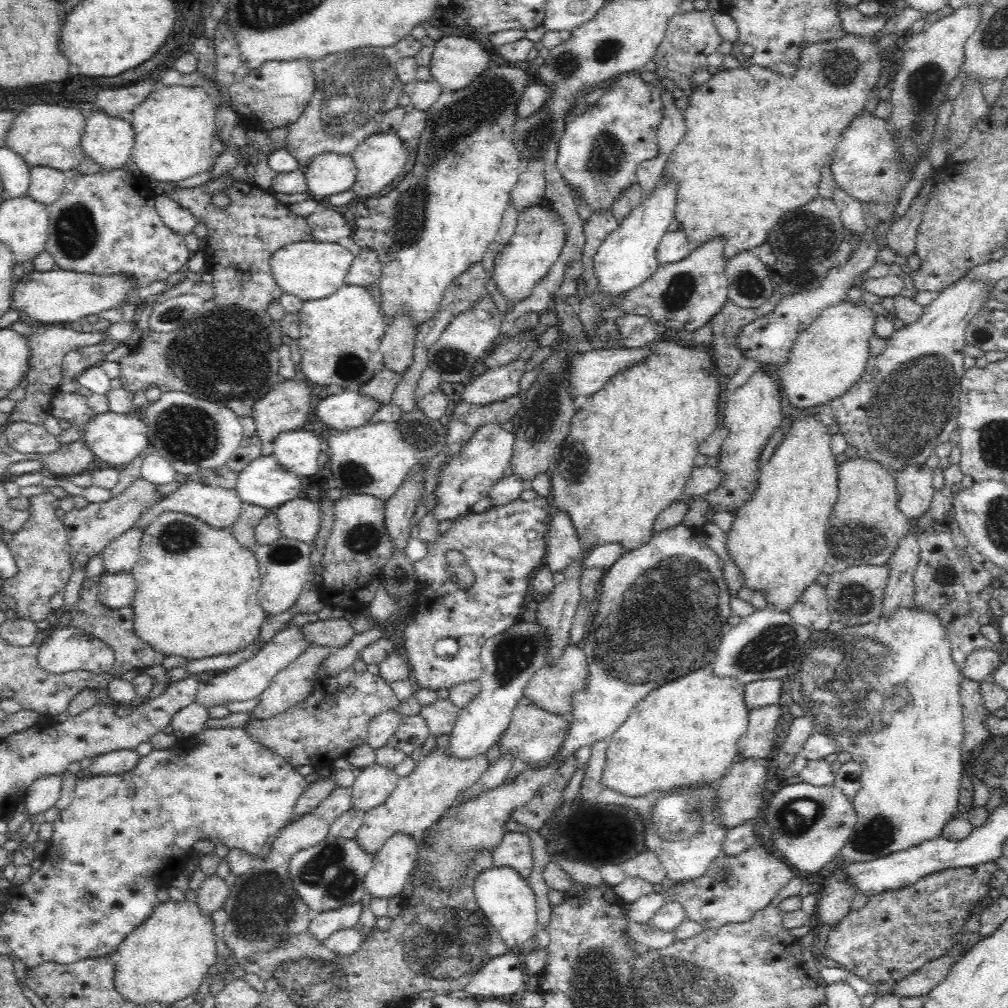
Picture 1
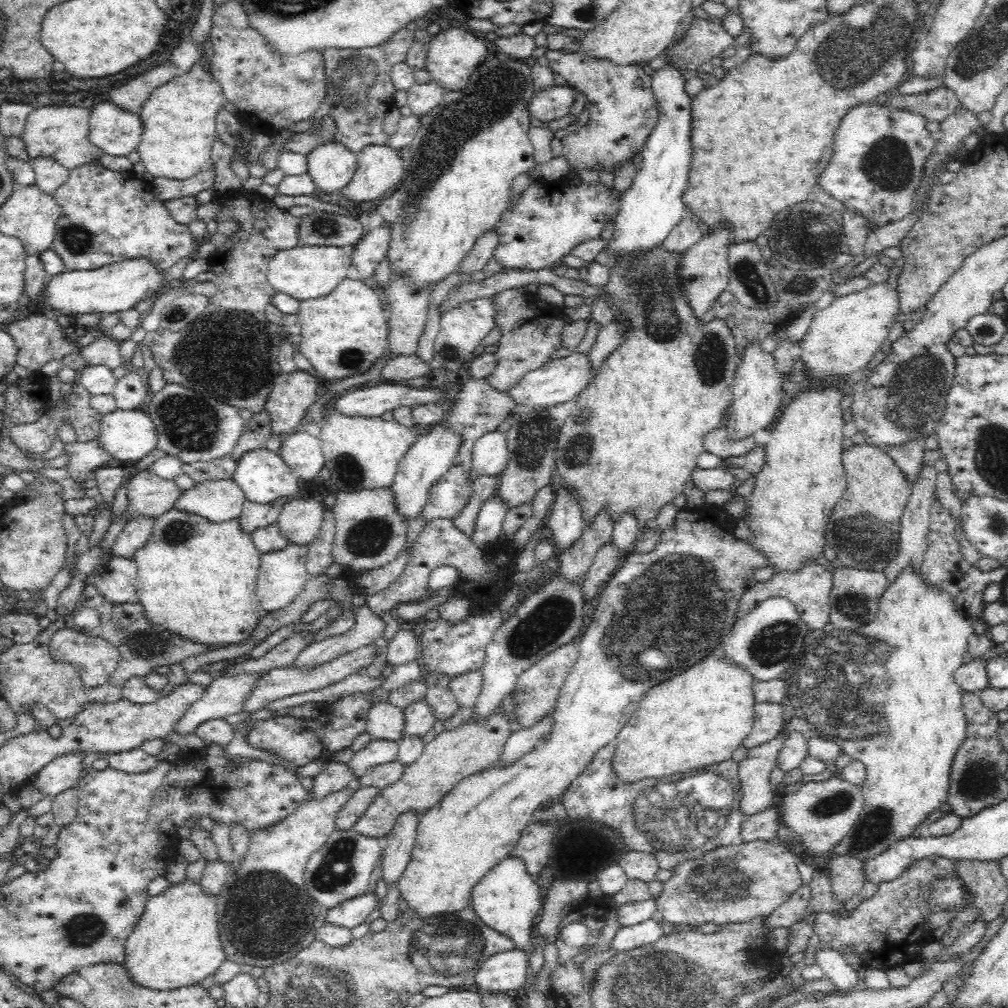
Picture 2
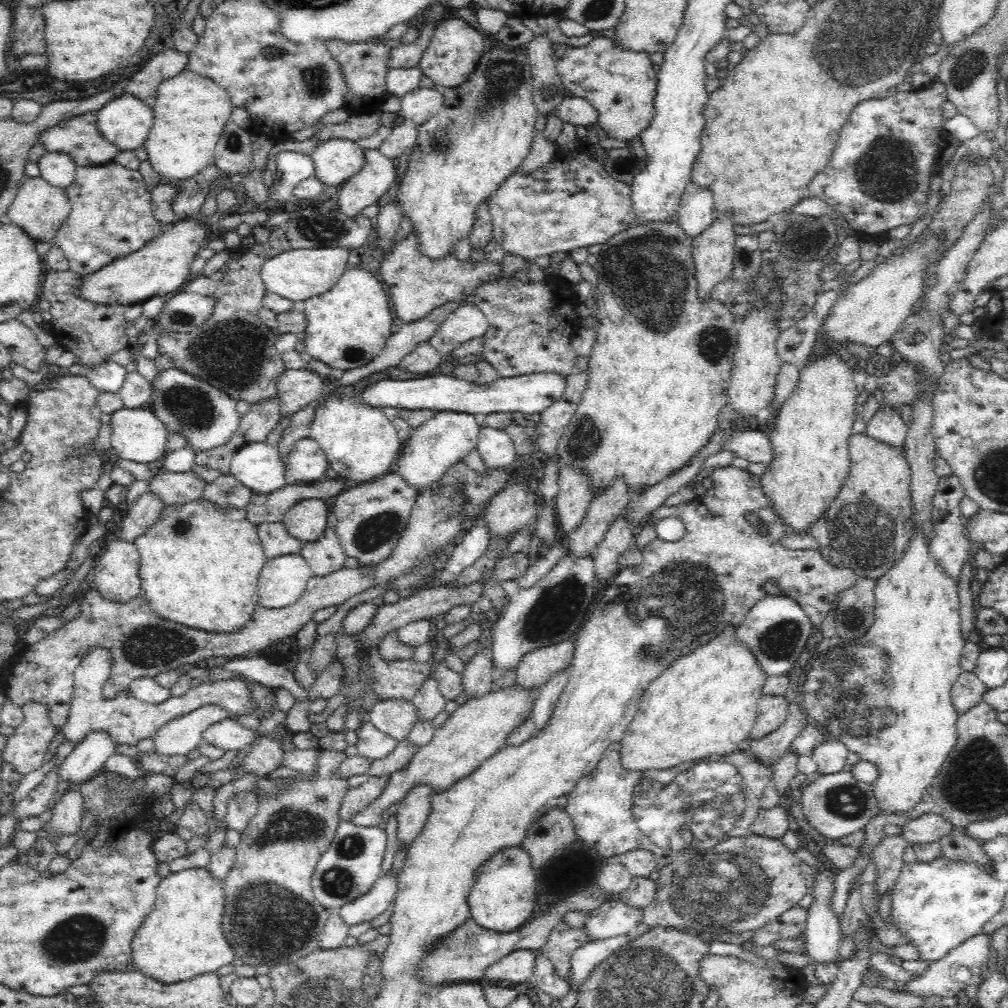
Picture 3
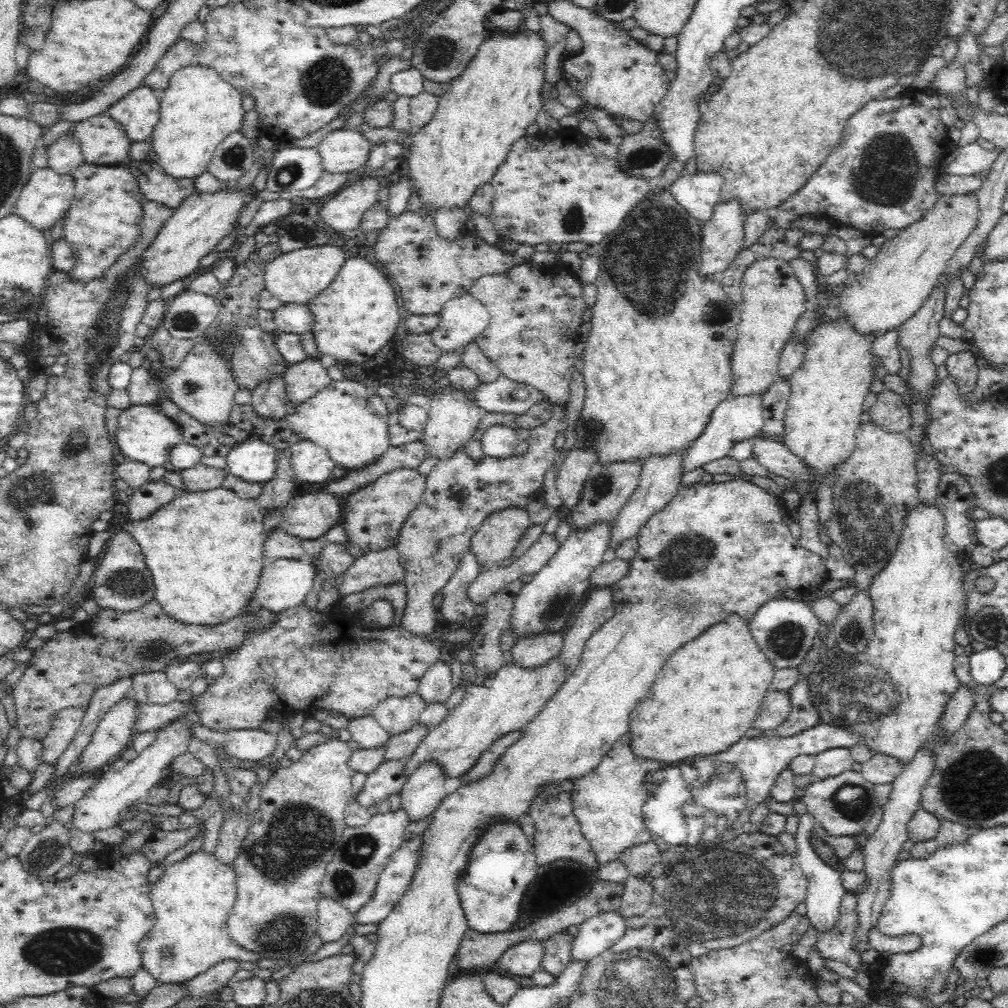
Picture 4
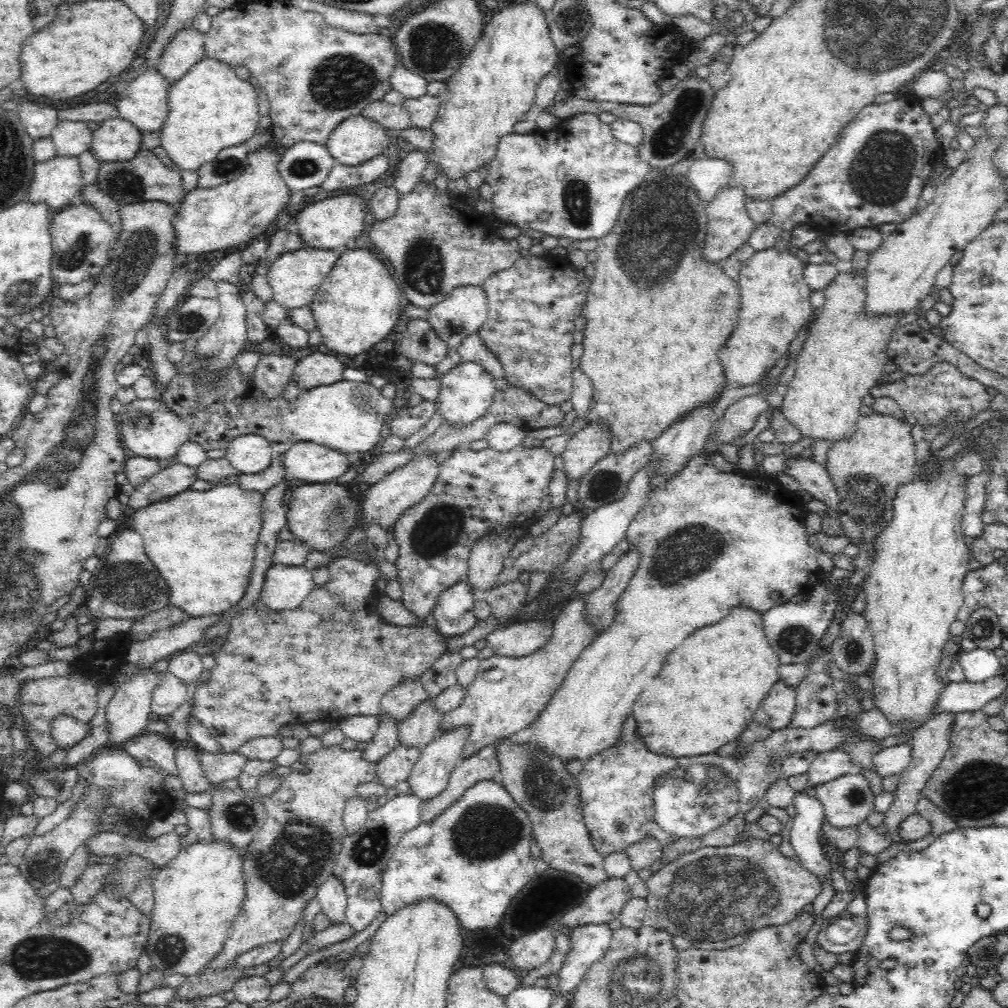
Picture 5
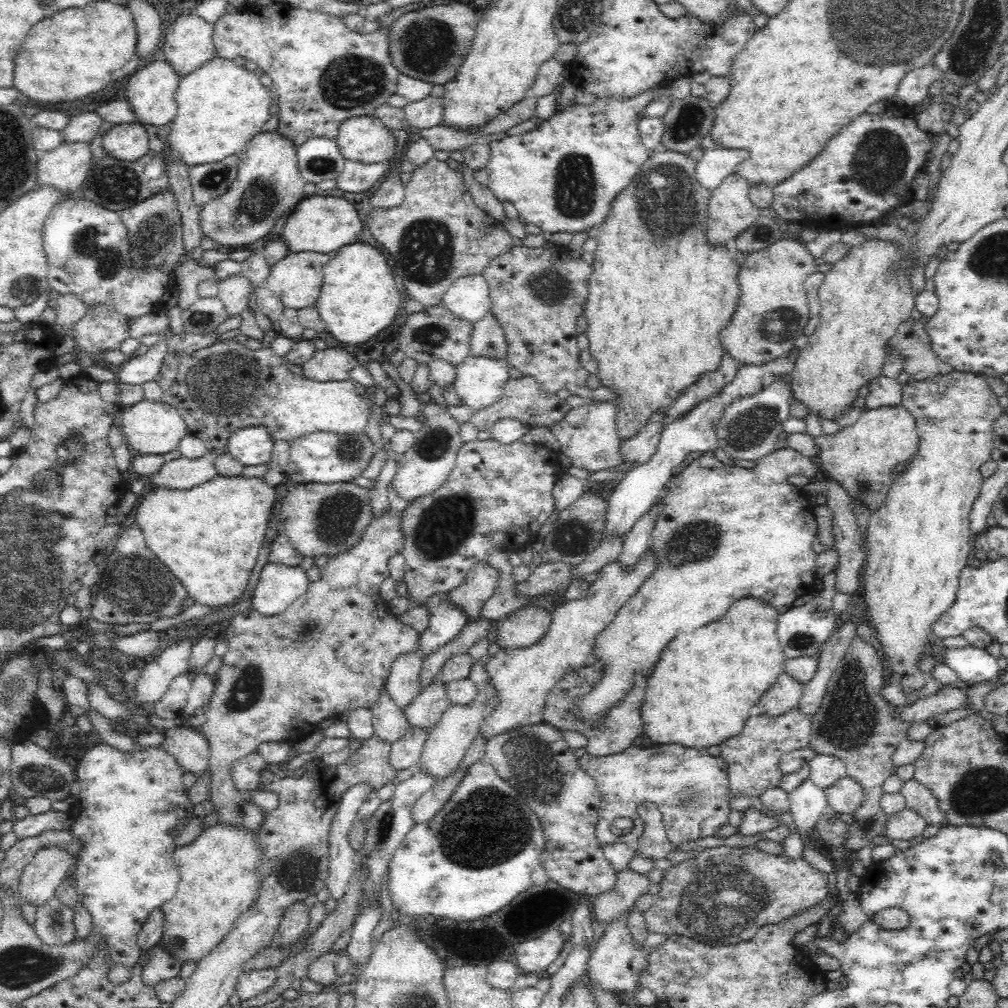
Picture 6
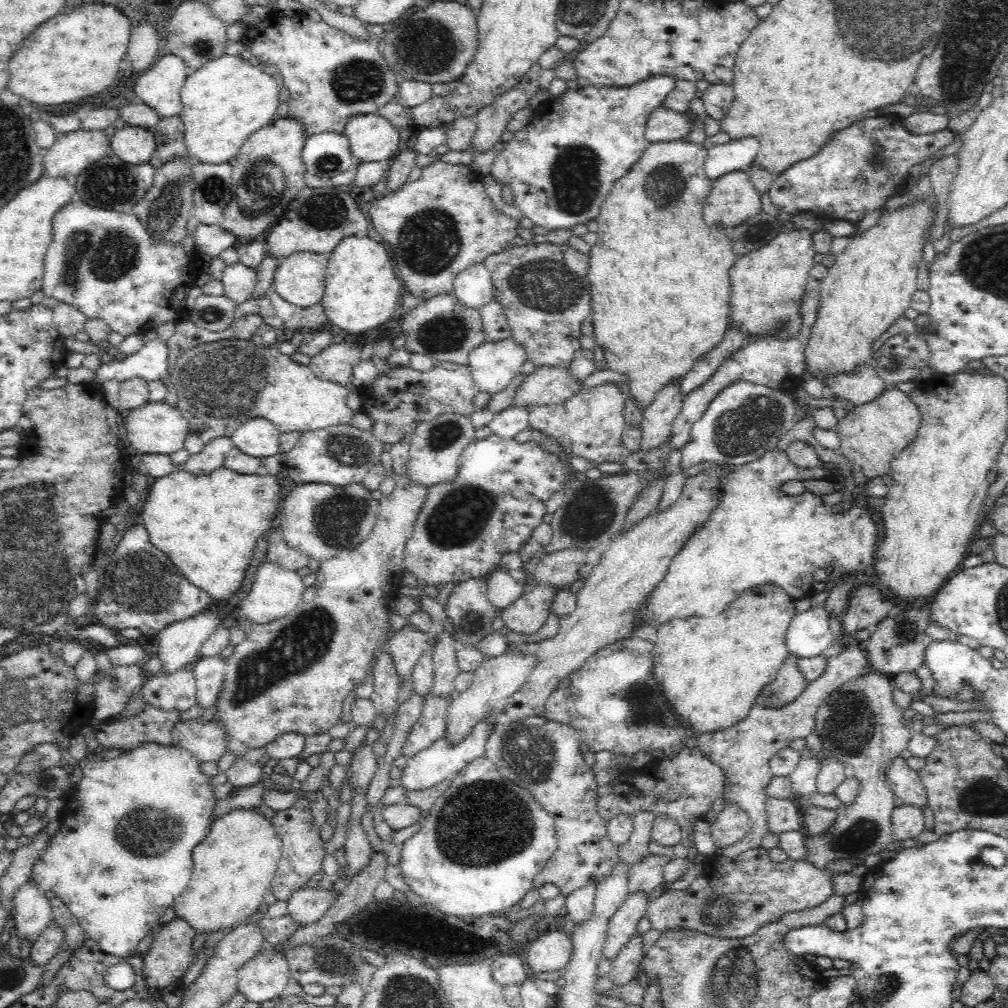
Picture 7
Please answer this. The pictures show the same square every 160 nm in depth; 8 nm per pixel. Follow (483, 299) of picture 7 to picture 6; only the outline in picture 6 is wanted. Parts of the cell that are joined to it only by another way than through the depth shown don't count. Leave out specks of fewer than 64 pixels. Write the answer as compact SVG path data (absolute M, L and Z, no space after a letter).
M483 273L456 278L442 303L462 320L475 323L491 310L489 286Z

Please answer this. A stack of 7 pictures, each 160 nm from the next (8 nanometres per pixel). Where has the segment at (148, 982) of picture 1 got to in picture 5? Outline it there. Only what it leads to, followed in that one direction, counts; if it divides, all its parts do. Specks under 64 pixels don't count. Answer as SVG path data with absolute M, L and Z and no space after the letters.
M200 840L180 849L178 856L160 868L151 882L155 905L151 931L145 944L152 967L166 976L171 974L196 975L204 966L222 952L223 944L245 899L243 877L243 850L234 848L227 840Z

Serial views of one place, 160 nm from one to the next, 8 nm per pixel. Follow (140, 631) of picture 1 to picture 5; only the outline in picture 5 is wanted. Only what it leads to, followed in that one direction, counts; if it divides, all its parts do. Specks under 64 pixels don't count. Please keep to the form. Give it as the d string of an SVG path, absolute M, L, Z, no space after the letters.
M234 483L217 485L204 491L190 488L164 500L144 504L144 508L134 512L132 528L142 536L146 555L168 583L171 606L182 609L186 617L202 617L221 614L240 601L246 593L260 542L263 502L262 492Z

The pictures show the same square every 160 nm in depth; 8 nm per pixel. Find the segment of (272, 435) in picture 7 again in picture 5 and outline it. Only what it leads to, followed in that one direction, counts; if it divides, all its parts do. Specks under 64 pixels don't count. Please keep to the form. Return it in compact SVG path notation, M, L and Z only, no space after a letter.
M259 433L242 434L227 446L227 459L243 474L256 474L264 470L272 458L271 444Z

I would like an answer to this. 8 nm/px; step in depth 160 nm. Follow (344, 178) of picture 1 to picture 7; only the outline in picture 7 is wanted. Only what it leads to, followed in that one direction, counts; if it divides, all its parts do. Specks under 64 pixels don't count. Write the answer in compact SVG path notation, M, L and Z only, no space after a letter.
M376 113L353 116L346 124L345 133L354 158L363 162L386 161L400 146L396 126Z

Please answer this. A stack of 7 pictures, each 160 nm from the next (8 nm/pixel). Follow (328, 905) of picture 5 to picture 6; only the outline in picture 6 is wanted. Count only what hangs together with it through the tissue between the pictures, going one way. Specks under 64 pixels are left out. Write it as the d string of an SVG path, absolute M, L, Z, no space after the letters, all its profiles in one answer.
M362 780L350 786L340 798L340 806L328 833L329 875L325 882L331 897L336 900L342 898L355 868L356 852L350 846L348 833L354 828L360 806L366 797L374 792L375 790Z

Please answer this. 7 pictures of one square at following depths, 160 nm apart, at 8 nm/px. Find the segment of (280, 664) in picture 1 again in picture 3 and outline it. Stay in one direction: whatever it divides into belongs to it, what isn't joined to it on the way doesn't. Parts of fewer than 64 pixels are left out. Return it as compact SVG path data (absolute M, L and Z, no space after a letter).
M206 705L195 711L169 720L152 736L154 748L148 755L158 757L184 756L202 743L203 732L211 724L228 719L229 712L222 707Z

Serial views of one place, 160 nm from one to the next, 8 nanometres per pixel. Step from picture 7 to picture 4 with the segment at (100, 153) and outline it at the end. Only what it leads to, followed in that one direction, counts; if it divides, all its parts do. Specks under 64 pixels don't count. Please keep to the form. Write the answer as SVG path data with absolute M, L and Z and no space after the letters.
M50 167L34 168L18 202L15 204L14 213L27 220L34 228L49 231L56 222L66 216L75 194L75 180L72 174L60 174Z

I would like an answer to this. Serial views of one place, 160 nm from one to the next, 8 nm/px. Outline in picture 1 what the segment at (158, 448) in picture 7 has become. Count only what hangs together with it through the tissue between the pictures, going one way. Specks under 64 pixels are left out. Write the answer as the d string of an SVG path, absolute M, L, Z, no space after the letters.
M104 412L95 414L87 425L85 425L84 442L85 446L99 460L108 462L108 466L121 468L130 464L134 458L146 451L150 446L148 440L148 429L144 419L137 412L118 414L117 412Z

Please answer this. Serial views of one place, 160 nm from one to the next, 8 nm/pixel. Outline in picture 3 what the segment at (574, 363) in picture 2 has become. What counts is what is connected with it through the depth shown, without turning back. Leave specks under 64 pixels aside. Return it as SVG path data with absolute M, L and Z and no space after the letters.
M534 373L510 378L499 376L490 384L476 384L447 374L412 380L386 379L366 388L361 395L361 401L376 408L392 406L406 410L452 410L467 412L480 418L490 413L541 414L553 402L560 400L566 382L567 379L558 373Z

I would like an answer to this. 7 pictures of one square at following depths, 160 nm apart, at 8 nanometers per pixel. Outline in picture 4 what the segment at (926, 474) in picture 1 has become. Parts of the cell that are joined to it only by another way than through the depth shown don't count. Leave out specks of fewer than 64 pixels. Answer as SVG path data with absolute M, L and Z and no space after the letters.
M883 391L869 410L876 424L888 432L906 432L911 427L911 414L896 392Z

